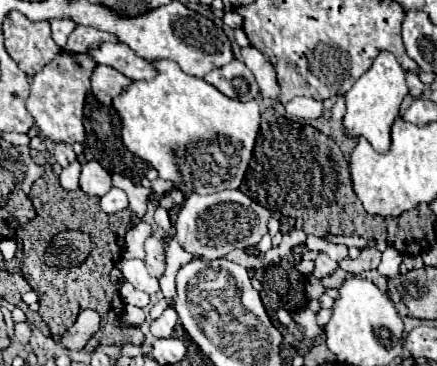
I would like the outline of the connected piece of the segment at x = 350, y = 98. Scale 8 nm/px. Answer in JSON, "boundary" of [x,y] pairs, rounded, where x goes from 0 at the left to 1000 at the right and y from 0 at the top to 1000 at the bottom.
{"boundary":[[[872,137],[854,180],[789,257],[789,279],[794,279],[794,306],[785,322],[789,361],[803,372],[826,366],[844,383],[844,393],[863,415],[886,415],[895,393],[895,377],[890,377],[895,339],[913,317],[913,290],[931,257],[936,257],[936,240],[927,224],[927,191],[918,186],[918,175],[895,142]]]}

